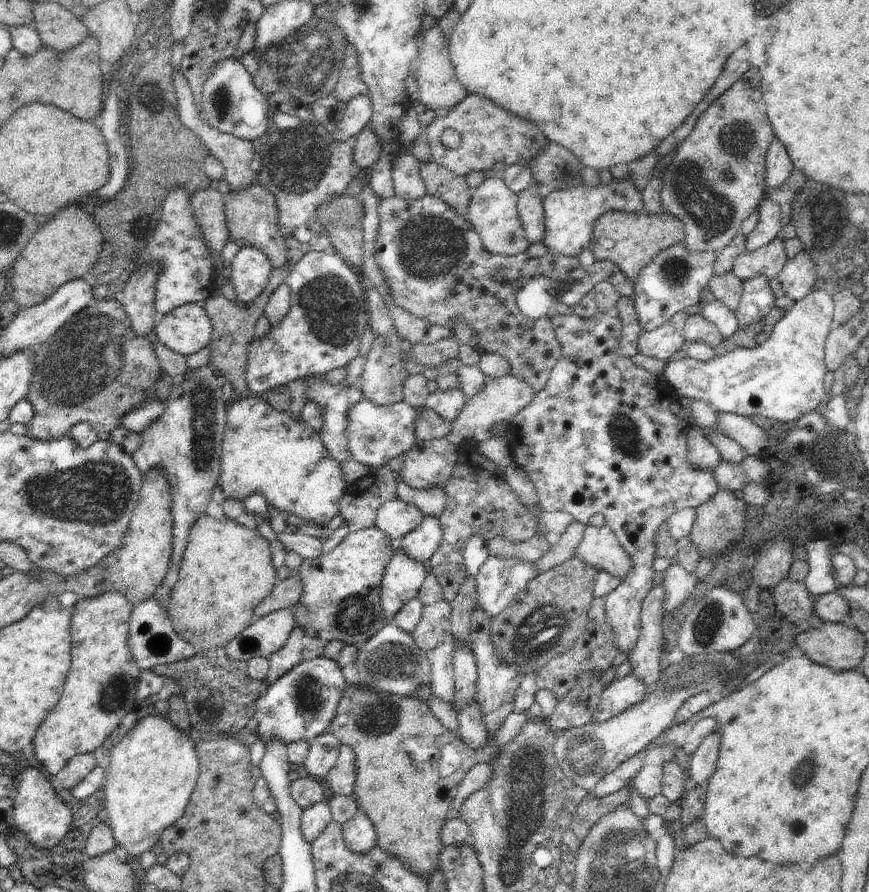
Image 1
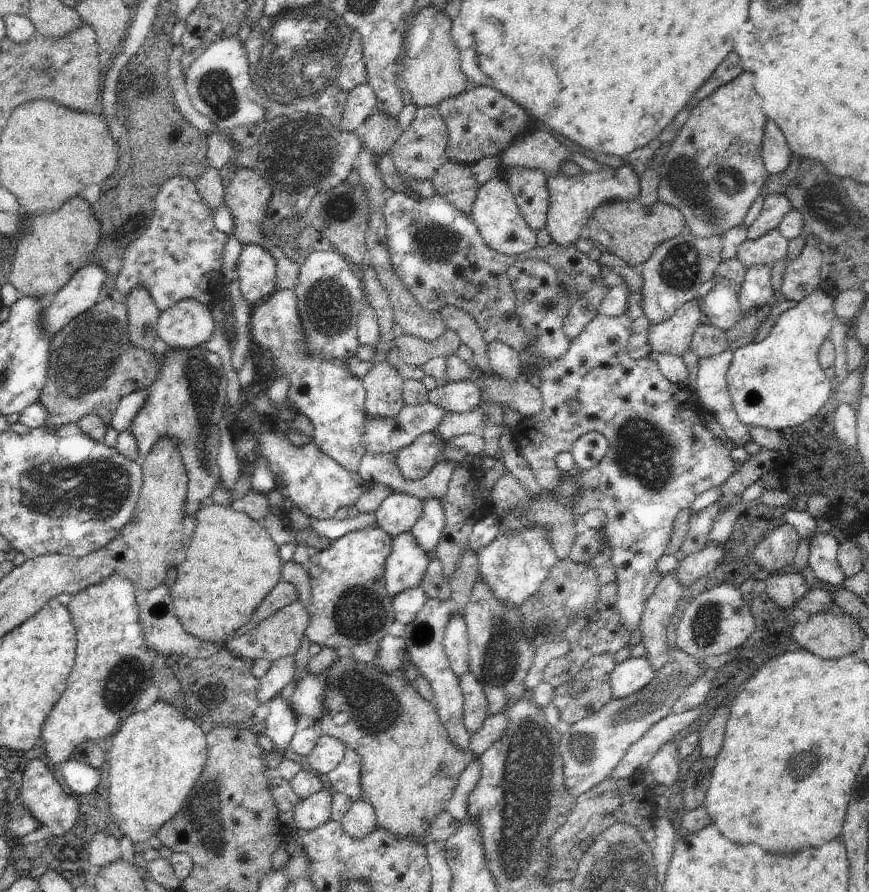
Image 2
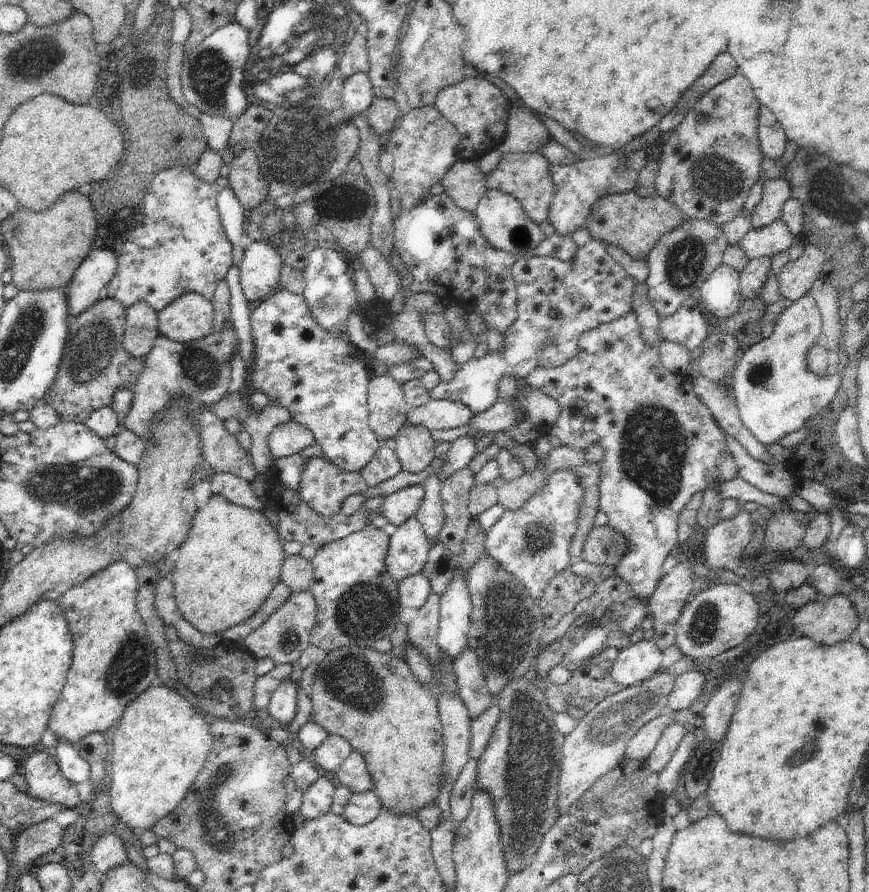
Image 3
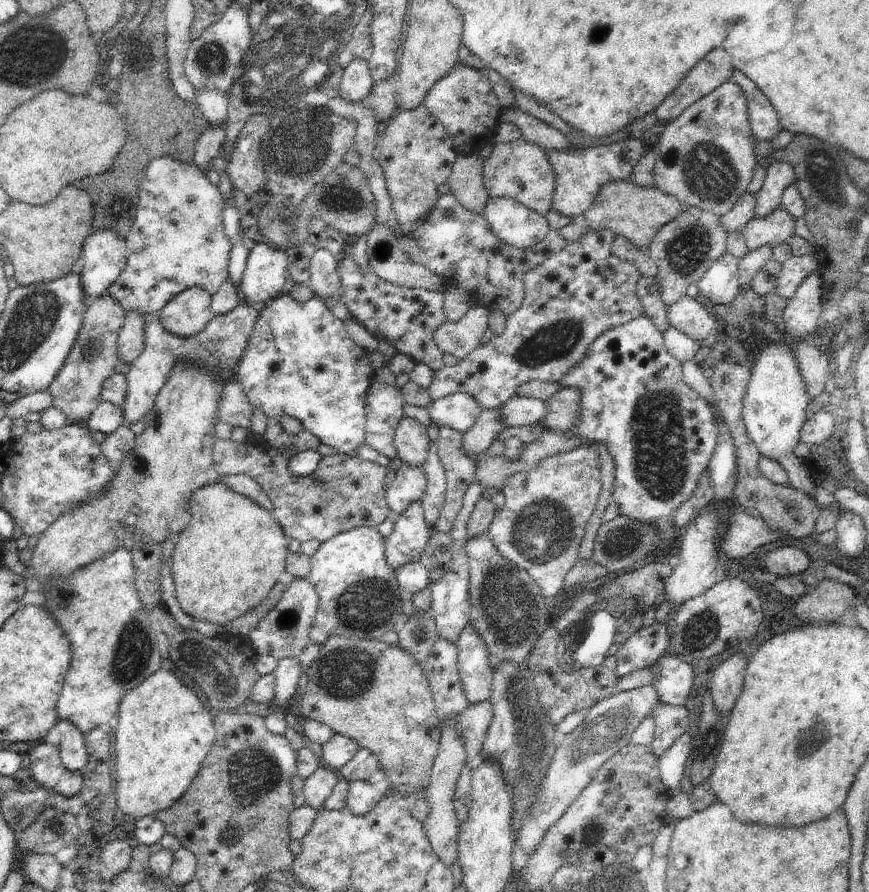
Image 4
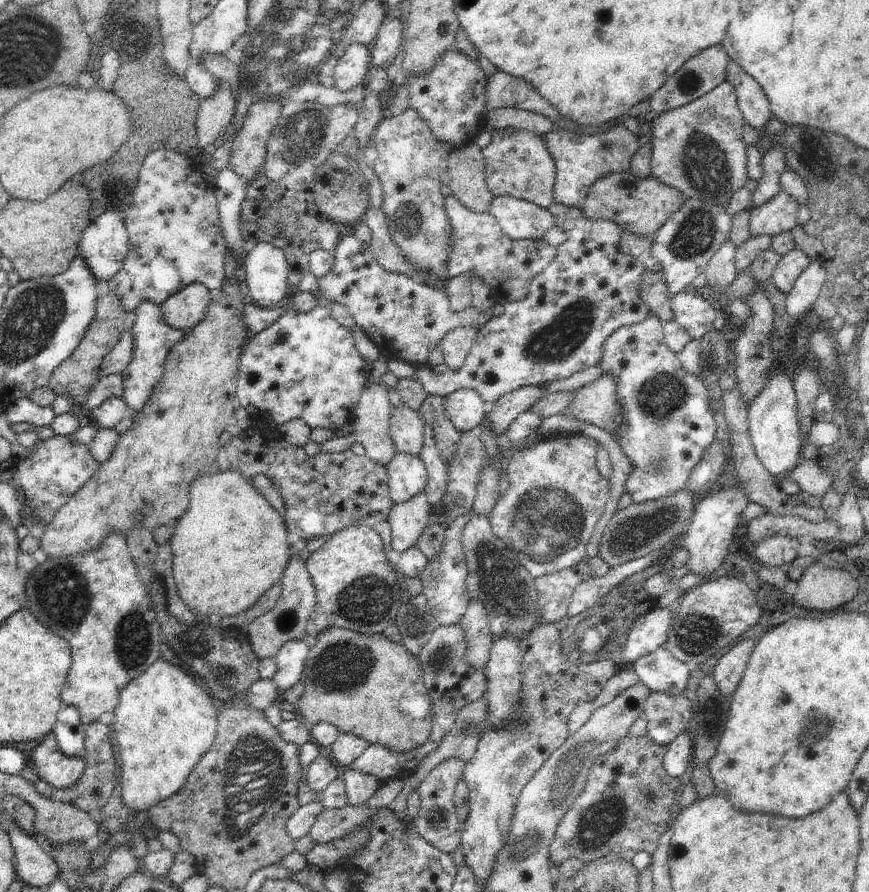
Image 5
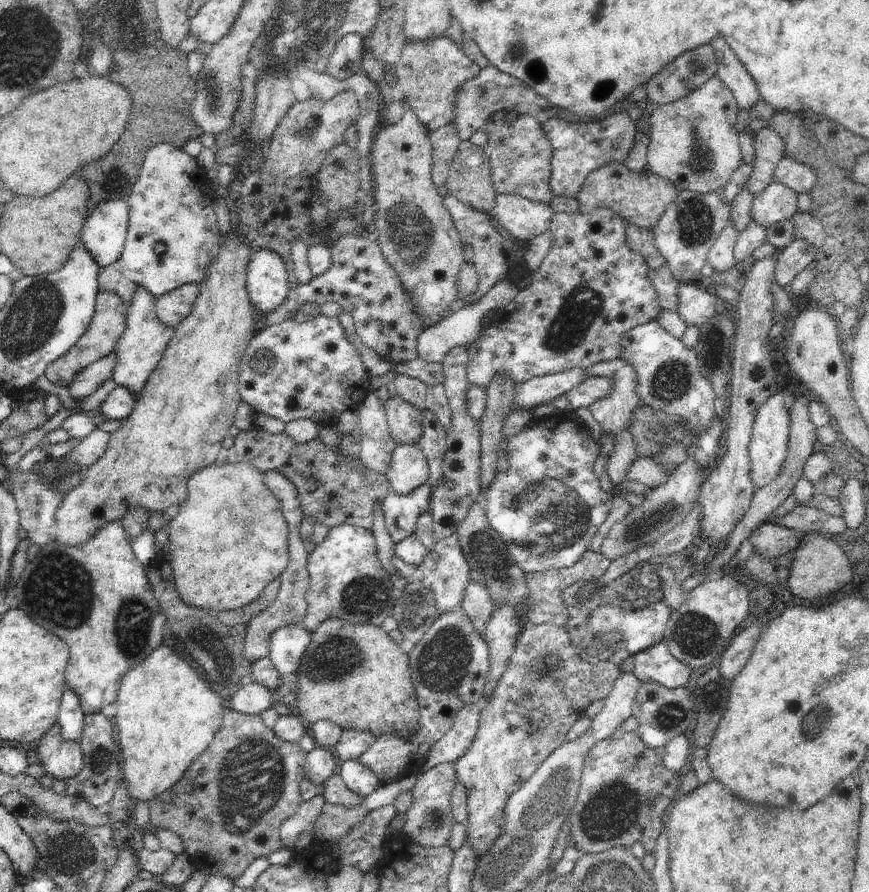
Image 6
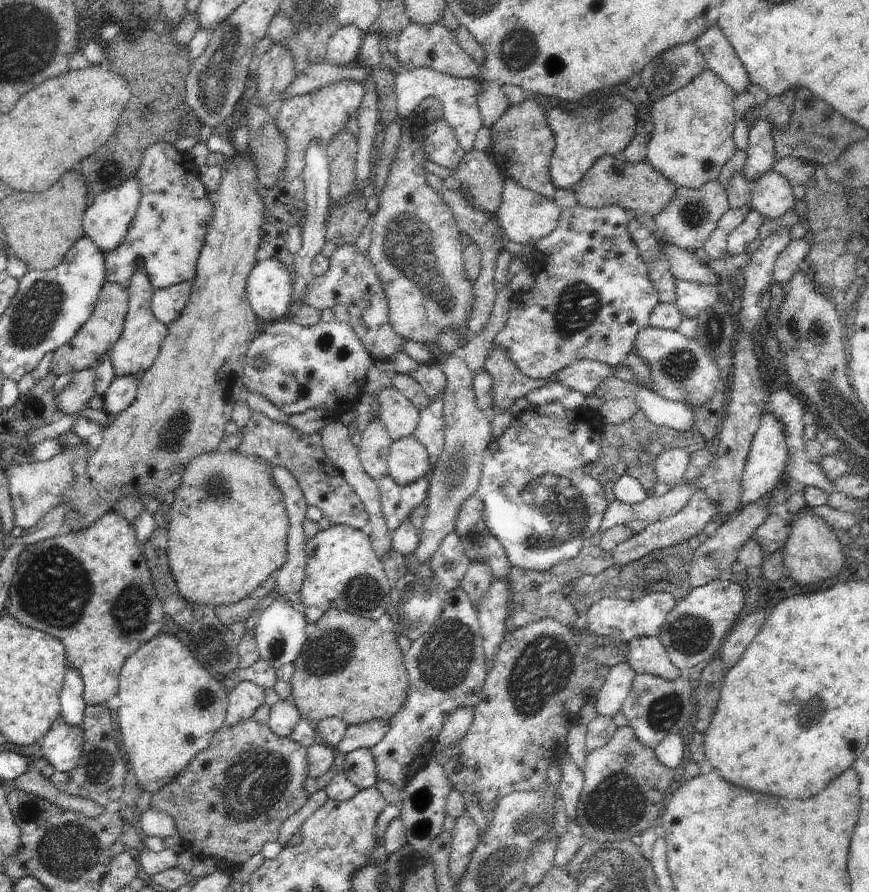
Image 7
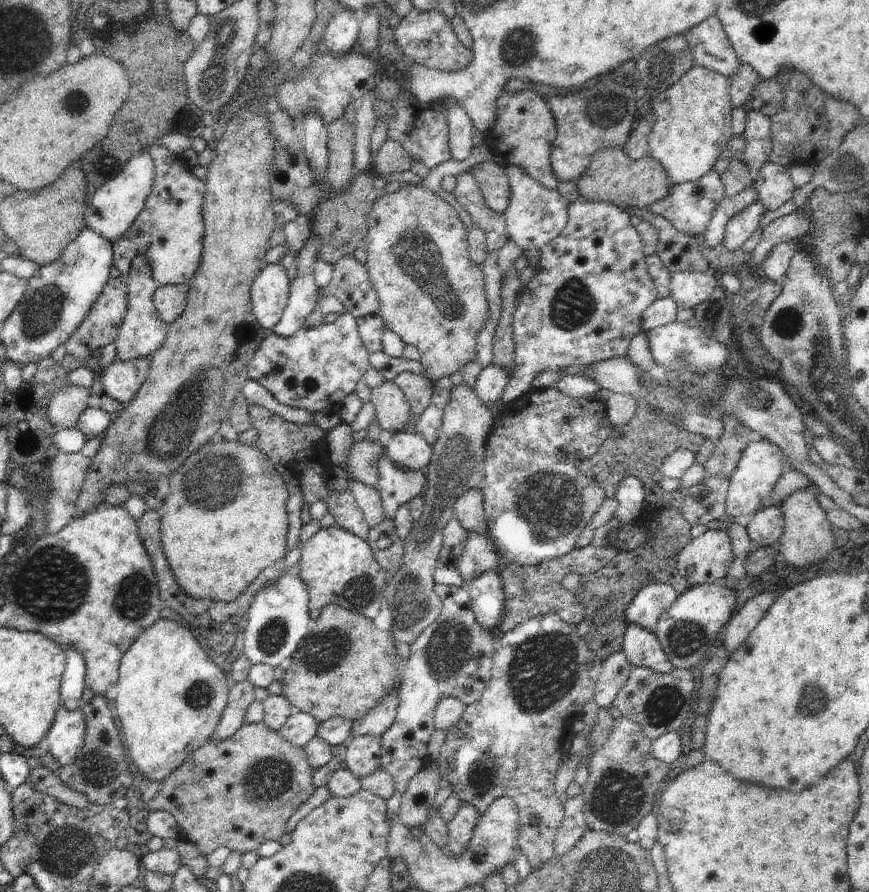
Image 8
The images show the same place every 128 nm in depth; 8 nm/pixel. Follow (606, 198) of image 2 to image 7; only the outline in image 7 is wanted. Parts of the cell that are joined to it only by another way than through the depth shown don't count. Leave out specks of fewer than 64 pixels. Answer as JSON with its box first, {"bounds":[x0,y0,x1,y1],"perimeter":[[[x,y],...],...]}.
{"bounds":[547,95,636,190],"perimeter":[[[599,95],[590,106],[569,106],[560,103],[547,112],[548,126],[555,136],[555,147],[551,156],[550,180],[557,189],[568,190],[578,184],[591,166],[601,156],[616,156],[632,142],[636,134],[636,108],[622,96]]]}

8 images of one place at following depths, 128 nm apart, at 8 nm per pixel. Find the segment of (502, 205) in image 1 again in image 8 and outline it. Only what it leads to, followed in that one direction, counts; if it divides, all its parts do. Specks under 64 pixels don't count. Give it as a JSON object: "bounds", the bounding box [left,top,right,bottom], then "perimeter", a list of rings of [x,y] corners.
{"bounds":[503,165,569,250],"perimeter":[[[504,165],[504,172],[510,183],[510,204],[503,212],[505,231],[521,250],[540,250],[554,240],[566,228],[569,202],[556,189],[548,190],[540,182],[528,176],[520,166]]]}

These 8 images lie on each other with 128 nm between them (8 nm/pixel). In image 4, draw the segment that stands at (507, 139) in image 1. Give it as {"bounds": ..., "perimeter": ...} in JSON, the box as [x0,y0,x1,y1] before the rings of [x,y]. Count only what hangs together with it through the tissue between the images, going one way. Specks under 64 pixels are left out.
{"bounds":[423,63,501,155],"perimeter":[[[458,63],[452,72],[438,80],[430,92],[426,94],[423,105],[428,108],[430,114],[438,118],[452,136],[454,148],[462,152],[460,148],[466,150],[466,155],[479,154],[496,136],[496,131],[501,125],[501,106],[500,97],[494,92],[489,83],[489,77],[485,71],[479,71],[469,66]]]}

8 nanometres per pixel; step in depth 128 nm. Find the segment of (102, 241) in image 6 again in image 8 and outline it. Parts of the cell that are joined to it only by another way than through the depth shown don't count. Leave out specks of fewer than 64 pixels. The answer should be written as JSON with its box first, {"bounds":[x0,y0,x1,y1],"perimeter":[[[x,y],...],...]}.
{"bounds":[85,147,155,244],"perimeter":[[[148,147],[139,155],[133,155],[115,178],[110,179],[96,190],[85,211],[85,227],[96,230],[98,234],[113,244],[120,241],[142,211],[152,191],[154,178],[155,163],[151,158],[150,147]]]}

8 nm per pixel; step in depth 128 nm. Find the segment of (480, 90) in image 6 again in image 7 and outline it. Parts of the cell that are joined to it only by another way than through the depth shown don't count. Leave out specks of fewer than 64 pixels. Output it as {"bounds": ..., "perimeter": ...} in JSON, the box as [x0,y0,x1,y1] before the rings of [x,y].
{"bounds":[395,68,483,152],"perimeter":[[[417,68],[398,73],[395,75],[397,114],[406,119],[415,113],[415,108],[422,99],[432,97],[440,100],[444,108],[444,119],[454,128],[459,146],[468,152],[473,149],[476,134],[483,126],[480,110],[478,110],[478,96],[482,96],[478,80],[482,80],[479,75],[468,78],[453,77],[431,68]]]}

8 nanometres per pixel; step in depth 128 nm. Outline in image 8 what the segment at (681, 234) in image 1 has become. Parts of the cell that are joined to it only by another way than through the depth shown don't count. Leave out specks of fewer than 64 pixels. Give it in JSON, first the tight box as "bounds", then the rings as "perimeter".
{"bounds":[576,148,674,209],"perimeter":[[[607,148],[598,150],[592,156],[590,166],[584,170],[576,186],[579,197],[586,198],[586,202],[604,201],[624,208],[630,206],[649,209],[656,202],[666,198],[674,184],[664,166],[648,153],[638,160],[630,160],[623,148]]]}

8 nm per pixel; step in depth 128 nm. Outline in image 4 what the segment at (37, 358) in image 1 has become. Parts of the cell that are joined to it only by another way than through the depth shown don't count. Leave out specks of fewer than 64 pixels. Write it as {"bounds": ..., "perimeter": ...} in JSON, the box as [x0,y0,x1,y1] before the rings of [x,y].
{"bounds":[48,294,131,424],"perimeter":[[[104,294],[89,302],[76,342],[72,344],[72,350],[64,366],[48,388],[48,392],[52,394],[52,407],[66,415],[68,424],[86,422],[92,411],[103,400],[102,385],[108,378],[115,374],[130,372],[131,364],[119,361],[117,356],[117,340],[125,319],[126,312],[122,305],[110,295]]]}

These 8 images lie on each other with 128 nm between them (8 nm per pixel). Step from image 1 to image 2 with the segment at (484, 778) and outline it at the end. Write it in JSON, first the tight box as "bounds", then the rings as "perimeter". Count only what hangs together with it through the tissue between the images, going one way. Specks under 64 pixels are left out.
{"bounds":[446,758,482,821],"perimeter":[[[480,758],[472,760],[460,775],[458,784],[454,789],[454,796],[446,804],[446,809],[456,820],[464,821],[468,810],[469,796],[480,780],[482,762]]]}

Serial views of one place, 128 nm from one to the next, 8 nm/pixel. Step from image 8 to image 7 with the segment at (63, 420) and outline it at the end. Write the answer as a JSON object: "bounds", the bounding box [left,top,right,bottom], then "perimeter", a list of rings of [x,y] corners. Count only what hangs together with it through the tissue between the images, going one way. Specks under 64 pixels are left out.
{"bounds":[56,362,98,415],"perimeter":[[[98,362],[80,372],[74,373],[71,380],[56,398],[59,415],[76,414],[84,411],[94,398],[96,386],[96,367]]]}

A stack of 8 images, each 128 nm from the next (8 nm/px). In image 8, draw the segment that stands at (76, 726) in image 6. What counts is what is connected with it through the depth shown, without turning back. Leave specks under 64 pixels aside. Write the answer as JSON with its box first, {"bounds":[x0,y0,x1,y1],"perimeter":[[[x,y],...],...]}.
{"bounds":[61,648,86,710],"perimeter":[[[76,648],[65,649],[67,659],[65,669],[61,676],[61,705],[66,710],[78,710],[81,708],[80,700],[84,694],[86,665],[84,656]]]}

